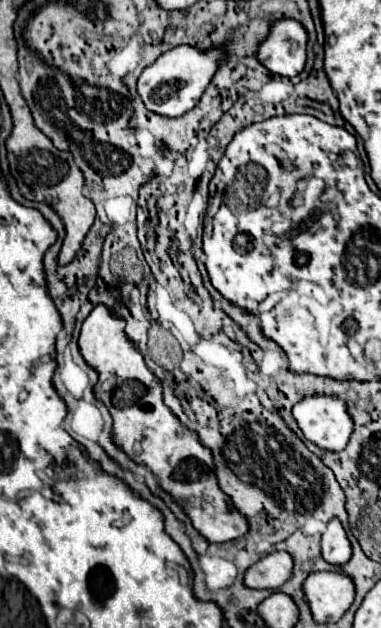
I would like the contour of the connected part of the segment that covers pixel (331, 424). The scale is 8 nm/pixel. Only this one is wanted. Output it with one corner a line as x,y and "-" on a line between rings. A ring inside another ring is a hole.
305,397
291,413
303,437
327,451
343,451
353,433
345,401
335,397

